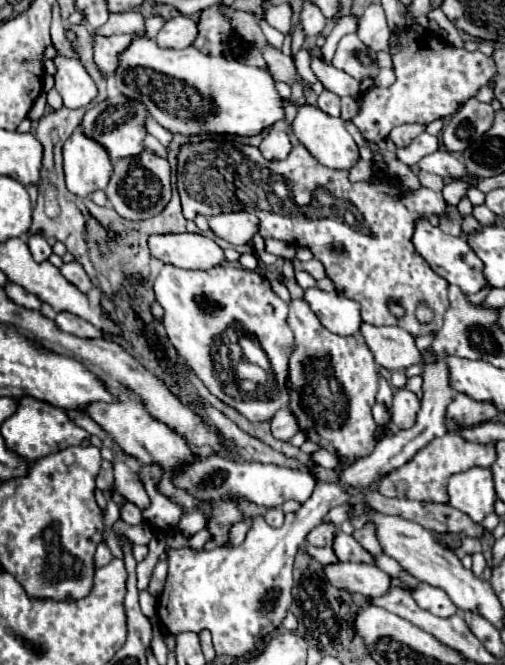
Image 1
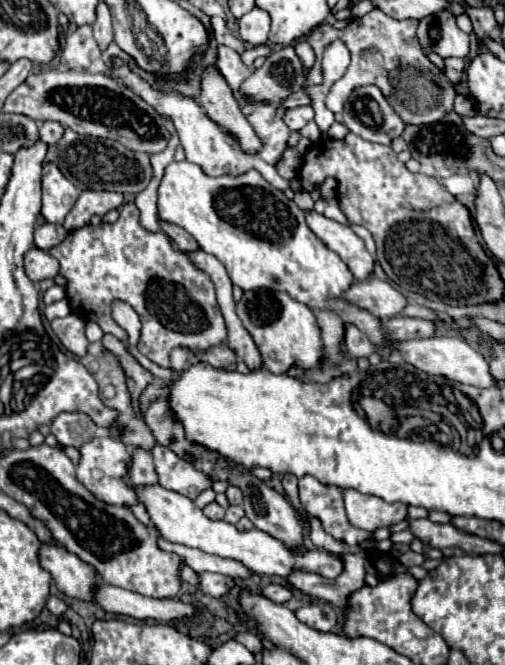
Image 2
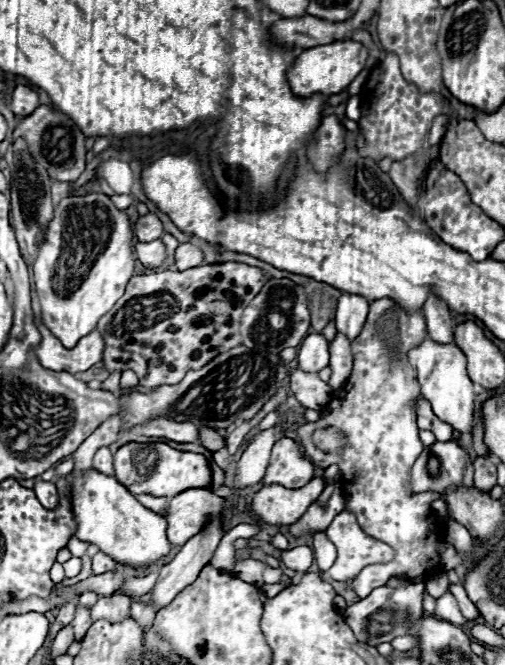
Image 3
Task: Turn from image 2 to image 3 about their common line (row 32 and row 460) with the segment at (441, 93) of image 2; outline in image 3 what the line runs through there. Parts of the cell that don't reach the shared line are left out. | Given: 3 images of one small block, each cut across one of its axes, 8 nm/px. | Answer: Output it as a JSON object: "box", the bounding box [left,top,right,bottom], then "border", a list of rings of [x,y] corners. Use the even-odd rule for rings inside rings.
{"box":[294,300,444,598],"border":[[[392,300],[372,302],[360,336],[356,340],[352,340],[352,354],[354,354],[352,376],[348,378],[344,388],[334,392],[330,402],[322,408],[320,420],[300,424],[294,430],[296,432],[294,440],[304,448],[310,462],[314,462],[318,468],[328,468],[332,464],[336,464],[340,468],[342,490],[346,496],[346,510],[350,510],[356,516],[362,530],[366,534],[370,534],[372,538],[390,544],[394,550],[394,558],[390,562],[370,564],[354,578],[354,592],[360,598],[368,596],[374,588],[384,586],[388,582],[388,578],[392,578],[392,576],[398,576],[402,580],[412,580],[412,578],[424,576],[426,572],[432,574],[434,568],[440,566],[438,546],[444,542],[444,528],[442,528],[442,524],[438,528],[438,522],[432,522],[432,518],[430,518],[432,516],[432,502],[438,500],[440,496],[438,496],[438,492],[414,494],[406,488],[410,464],[414,464],[414,460],[424,450],[424,444],[420,442],[420,436],[418,436],[420,428],[418,428],[418,414],[416,414],[416,402],[418,402],[418,398],[422,398],[422,388],[418,382],[418,372],[408,360],[408,352],[418,348],[426,340],[426,336],[428,336],[428,332],[426,332],[426,322],[424,322],[422,314],[408,316]],[[326,424],[340,428],[342,434],[348,438],[348,444],[346,444],[342,456],[326,454],[322,450],[314,448],[314,444],[310,444],[310,432],[314,432],[314,428],[326,428]]]}

